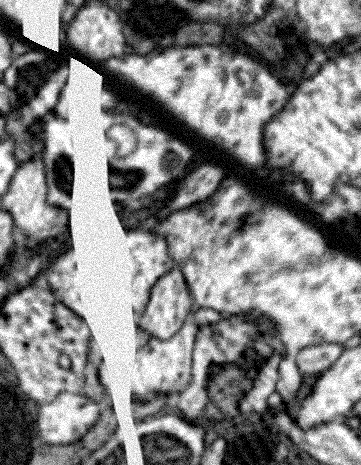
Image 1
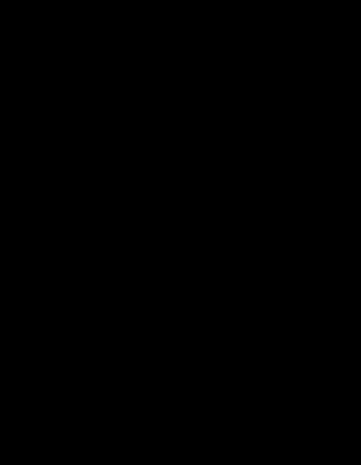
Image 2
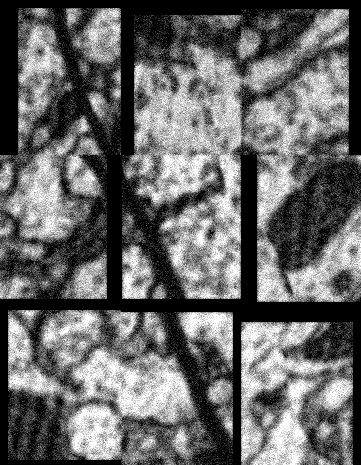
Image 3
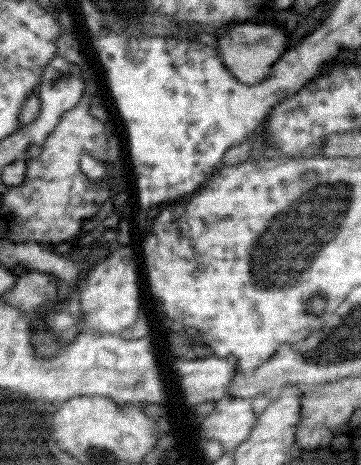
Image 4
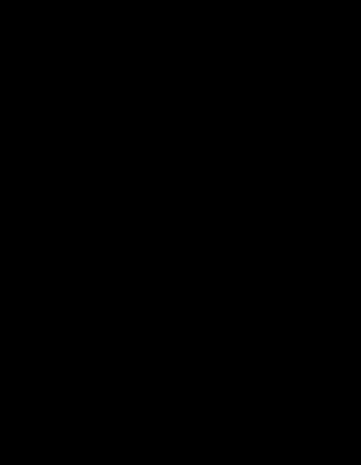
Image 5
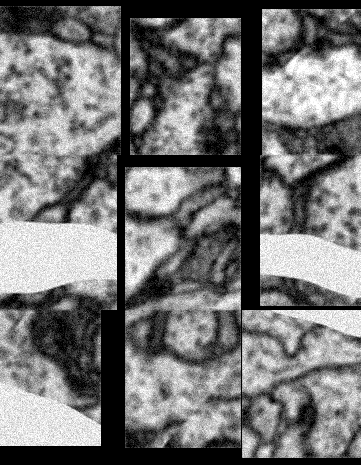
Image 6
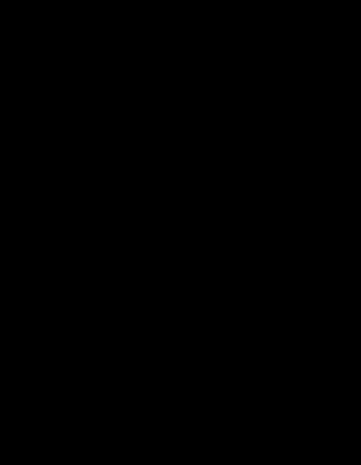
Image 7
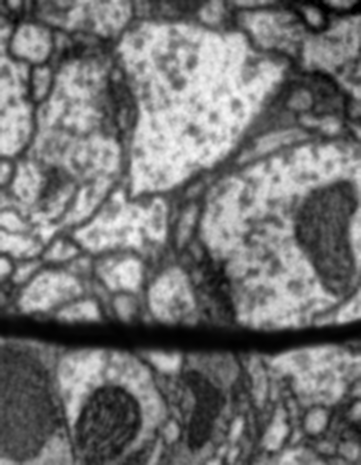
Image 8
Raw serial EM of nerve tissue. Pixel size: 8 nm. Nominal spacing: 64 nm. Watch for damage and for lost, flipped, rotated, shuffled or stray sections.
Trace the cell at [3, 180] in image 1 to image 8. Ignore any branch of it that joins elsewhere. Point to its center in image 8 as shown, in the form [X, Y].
[0, 174]

